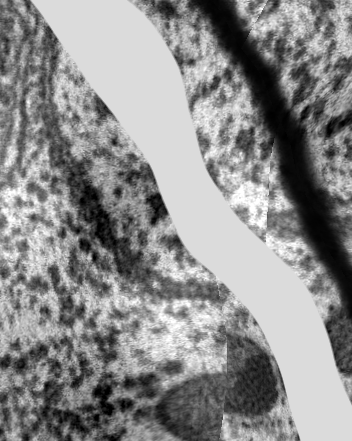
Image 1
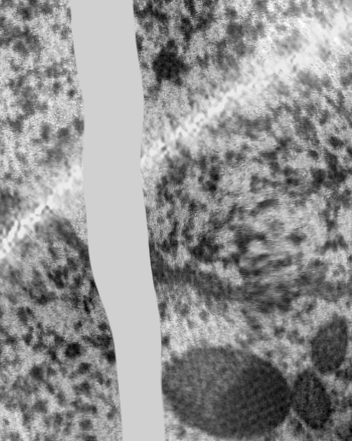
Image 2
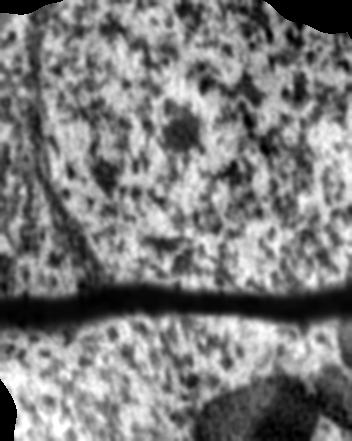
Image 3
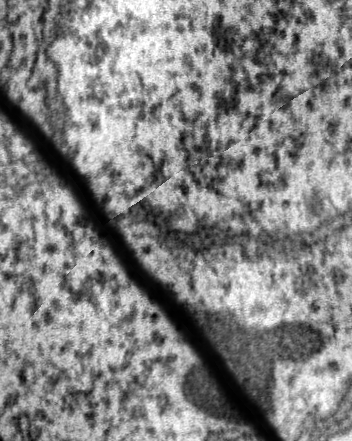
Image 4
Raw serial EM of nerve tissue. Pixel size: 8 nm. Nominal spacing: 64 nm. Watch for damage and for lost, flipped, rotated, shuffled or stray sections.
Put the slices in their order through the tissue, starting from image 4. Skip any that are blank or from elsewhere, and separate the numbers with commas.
4, 1, 3, 2

